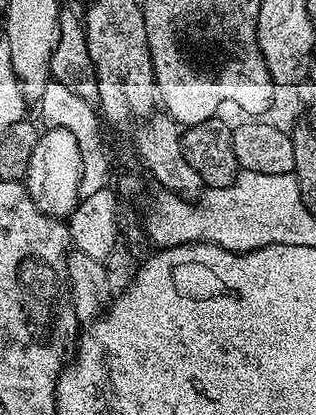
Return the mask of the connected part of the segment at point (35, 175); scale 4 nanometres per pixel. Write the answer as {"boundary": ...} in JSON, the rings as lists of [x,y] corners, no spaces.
{"boundary":[[[51,128],[43,131],[32,152],[31,163],[24,179],[24,185],[33,203],[45,215],[53,218],[67,219],[77,207],[81,194],[79,192],[83,176],[83,156],[76,141],[68,129]]]}

